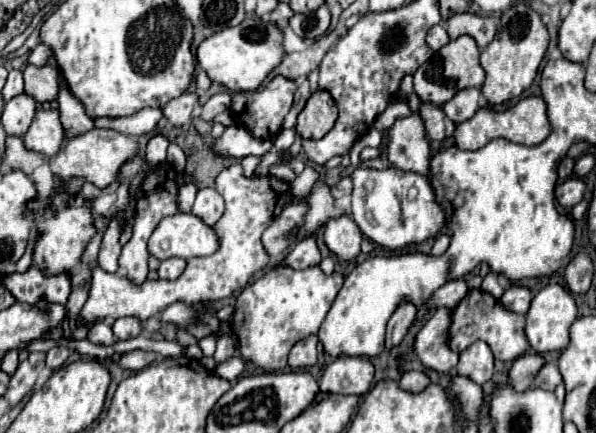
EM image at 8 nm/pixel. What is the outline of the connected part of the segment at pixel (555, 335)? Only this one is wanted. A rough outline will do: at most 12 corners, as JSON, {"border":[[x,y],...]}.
{"border":[[546,285],[526,313],[536,353],[562,351],[578,309],[560,285]]}

